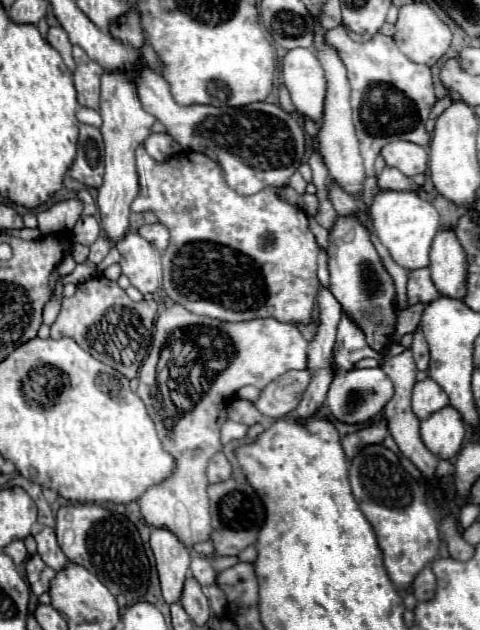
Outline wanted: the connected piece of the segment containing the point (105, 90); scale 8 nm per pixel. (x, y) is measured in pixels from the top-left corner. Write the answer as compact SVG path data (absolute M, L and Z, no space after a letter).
M104 73L102 75L102 93L100 93L100 115L104 119L104 125L100 127L104 145L106 145L106 173L104 183L98 189L98 209L102 227L106 231L106 237L112 243L118 243L124 239L128 227L130 227L130 205L132 199L140 193L140 183L136 175L136 161L134 151L140 143L146 141L150 135L150 129L154 125L154 117L142 109L142 103L136 95L134 75L132 73Z

